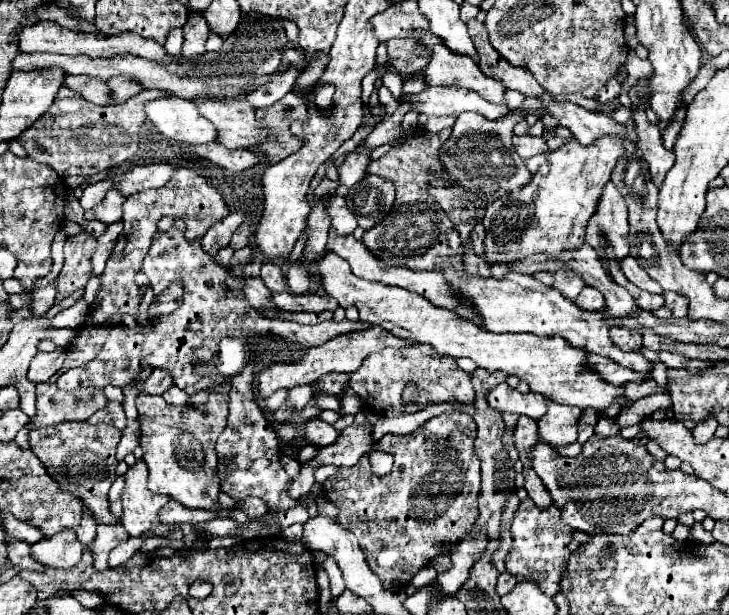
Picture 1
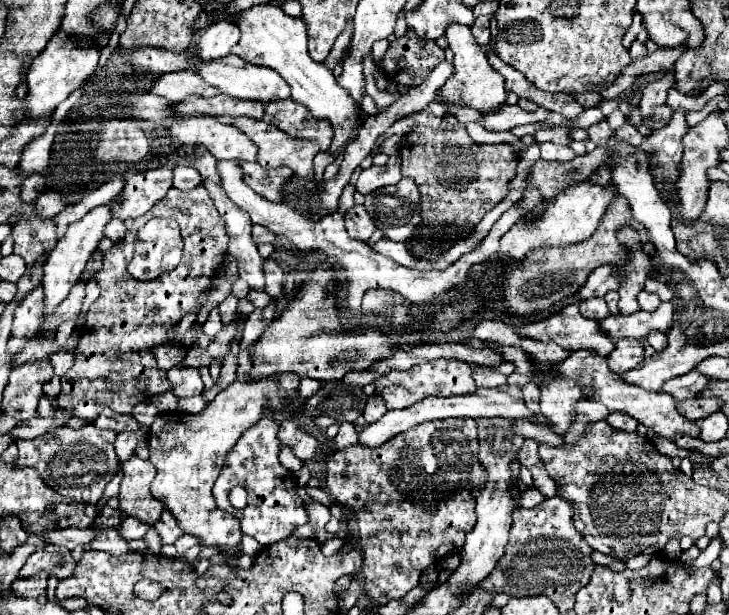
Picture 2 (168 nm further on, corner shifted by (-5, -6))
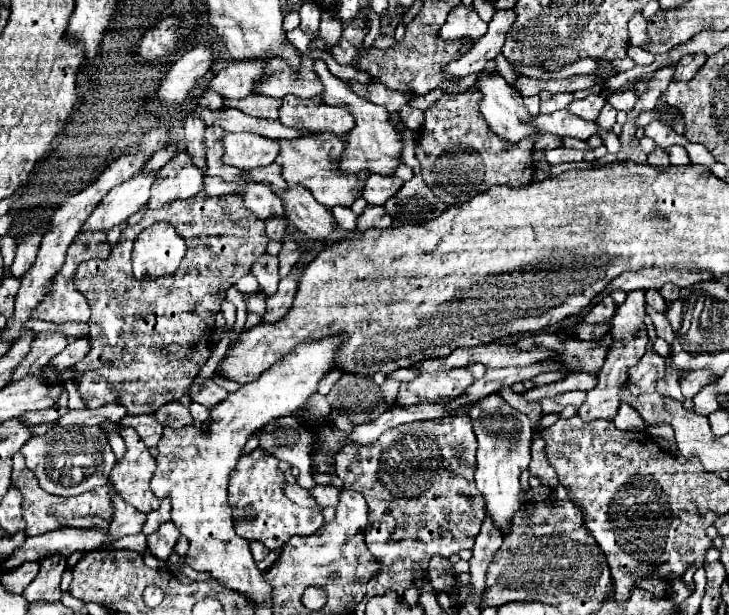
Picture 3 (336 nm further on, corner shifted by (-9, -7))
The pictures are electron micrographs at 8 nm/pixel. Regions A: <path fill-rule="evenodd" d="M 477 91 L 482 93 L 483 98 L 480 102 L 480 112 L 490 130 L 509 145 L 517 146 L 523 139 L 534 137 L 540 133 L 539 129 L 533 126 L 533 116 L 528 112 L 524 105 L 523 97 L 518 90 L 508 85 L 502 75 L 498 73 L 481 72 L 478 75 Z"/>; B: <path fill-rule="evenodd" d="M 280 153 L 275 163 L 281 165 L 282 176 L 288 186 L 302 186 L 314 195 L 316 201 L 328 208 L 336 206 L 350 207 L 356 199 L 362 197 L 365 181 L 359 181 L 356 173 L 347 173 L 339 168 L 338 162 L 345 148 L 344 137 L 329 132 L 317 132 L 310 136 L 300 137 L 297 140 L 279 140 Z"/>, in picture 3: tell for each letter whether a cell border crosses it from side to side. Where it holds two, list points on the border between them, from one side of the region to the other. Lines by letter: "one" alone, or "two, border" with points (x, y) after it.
A: one
B: one

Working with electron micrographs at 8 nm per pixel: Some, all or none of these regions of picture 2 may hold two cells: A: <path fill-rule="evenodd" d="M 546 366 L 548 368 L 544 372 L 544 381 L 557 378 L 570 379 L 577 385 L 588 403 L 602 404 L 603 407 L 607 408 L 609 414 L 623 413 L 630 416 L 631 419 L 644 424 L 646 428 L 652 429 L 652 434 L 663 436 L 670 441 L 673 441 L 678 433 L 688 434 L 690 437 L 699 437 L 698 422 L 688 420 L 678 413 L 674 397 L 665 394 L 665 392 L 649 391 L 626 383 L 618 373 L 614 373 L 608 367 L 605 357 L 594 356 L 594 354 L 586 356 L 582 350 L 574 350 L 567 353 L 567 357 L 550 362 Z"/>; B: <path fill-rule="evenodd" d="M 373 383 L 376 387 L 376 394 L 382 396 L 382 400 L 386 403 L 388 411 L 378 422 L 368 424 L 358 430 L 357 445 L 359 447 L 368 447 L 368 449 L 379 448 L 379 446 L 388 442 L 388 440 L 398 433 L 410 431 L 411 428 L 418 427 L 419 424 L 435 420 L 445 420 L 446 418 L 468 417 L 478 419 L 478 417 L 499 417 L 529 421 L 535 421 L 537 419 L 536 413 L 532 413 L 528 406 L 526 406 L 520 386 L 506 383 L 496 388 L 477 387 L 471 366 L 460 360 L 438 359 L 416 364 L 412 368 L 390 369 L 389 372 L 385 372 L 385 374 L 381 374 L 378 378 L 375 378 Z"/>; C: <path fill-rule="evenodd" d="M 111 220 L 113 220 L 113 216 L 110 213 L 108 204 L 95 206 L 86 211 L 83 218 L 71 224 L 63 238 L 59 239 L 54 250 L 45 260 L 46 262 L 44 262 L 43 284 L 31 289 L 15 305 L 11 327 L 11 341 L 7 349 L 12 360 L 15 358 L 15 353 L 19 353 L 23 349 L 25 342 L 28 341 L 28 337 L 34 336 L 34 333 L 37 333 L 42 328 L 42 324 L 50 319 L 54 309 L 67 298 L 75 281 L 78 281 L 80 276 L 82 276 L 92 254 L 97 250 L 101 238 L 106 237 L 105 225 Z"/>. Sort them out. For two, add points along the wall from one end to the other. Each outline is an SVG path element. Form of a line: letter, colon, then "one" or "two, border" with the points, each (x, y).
A: one
B: two, border (477, 387), (468, 394), (447, 396), (432, 394), (407, 407), (388, 409)
C: two, border (43, 284), (44, 296), (40, 314), (40, 321), (42, 323)

